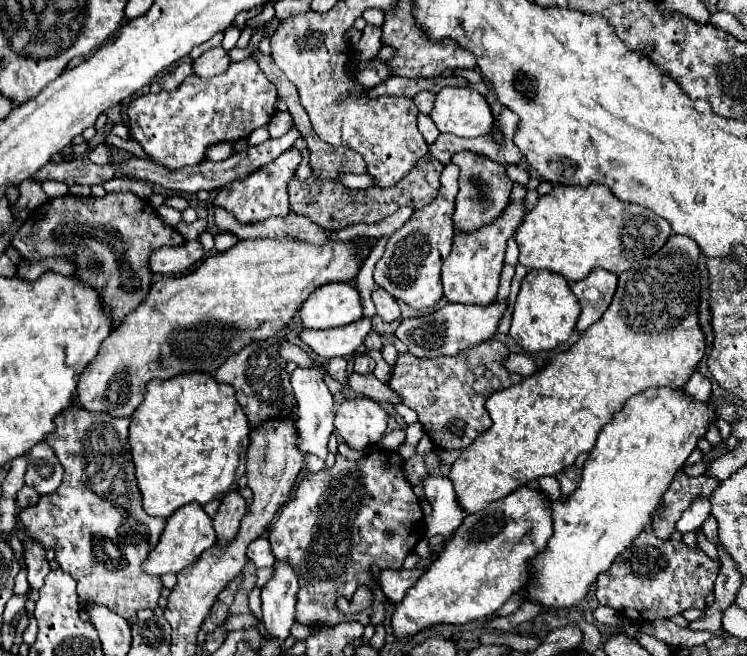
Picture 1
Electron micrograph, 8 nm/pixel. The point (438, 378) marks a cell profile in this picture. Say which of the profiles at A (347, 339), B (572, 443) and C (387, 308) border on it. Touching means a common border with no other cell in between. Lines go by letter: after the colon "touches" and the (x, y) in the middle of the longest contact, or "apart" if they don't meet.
A: apart
B: touches (488, 413)
C: apart

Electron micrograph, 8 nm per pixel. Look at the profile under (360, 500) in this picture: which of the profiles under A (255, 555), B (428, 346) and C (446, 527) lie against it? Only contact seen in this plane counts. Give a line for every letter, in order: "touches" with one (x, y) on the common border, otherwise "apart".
A: touches (271, 548)
B: apart
C: touches (424, 524)

